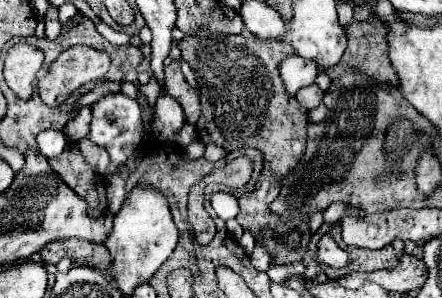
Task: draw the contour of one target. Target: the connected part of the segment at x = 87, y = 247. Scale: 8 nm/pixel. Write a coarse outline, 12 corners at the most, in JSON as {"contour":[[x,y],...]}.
{"contour":[[63,238],[43,246],[47,264],[71,258],[81,266],[111,268],[103,244],[81,238]]}

